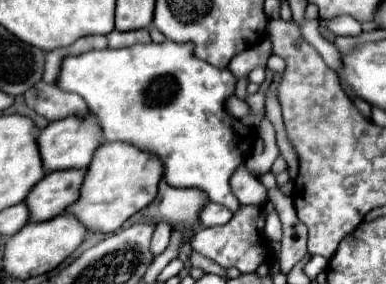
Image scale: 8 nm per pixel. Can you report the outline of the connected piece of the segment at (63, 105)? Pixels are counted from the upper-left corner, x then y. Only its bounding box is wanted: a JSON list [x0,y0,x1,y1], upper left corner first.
[25,81,89,121]

